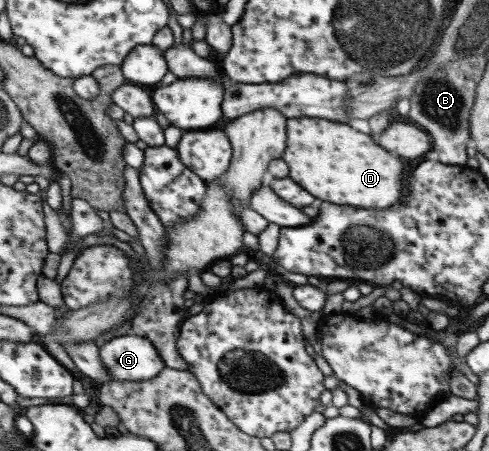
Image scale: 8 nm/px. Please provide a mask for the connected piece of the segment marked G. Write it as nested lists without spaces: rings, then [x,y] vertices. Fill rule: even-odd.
[[[130,332],[105,341],[97,352],[111,381],[152,379],[165,366],[150,341]]]

